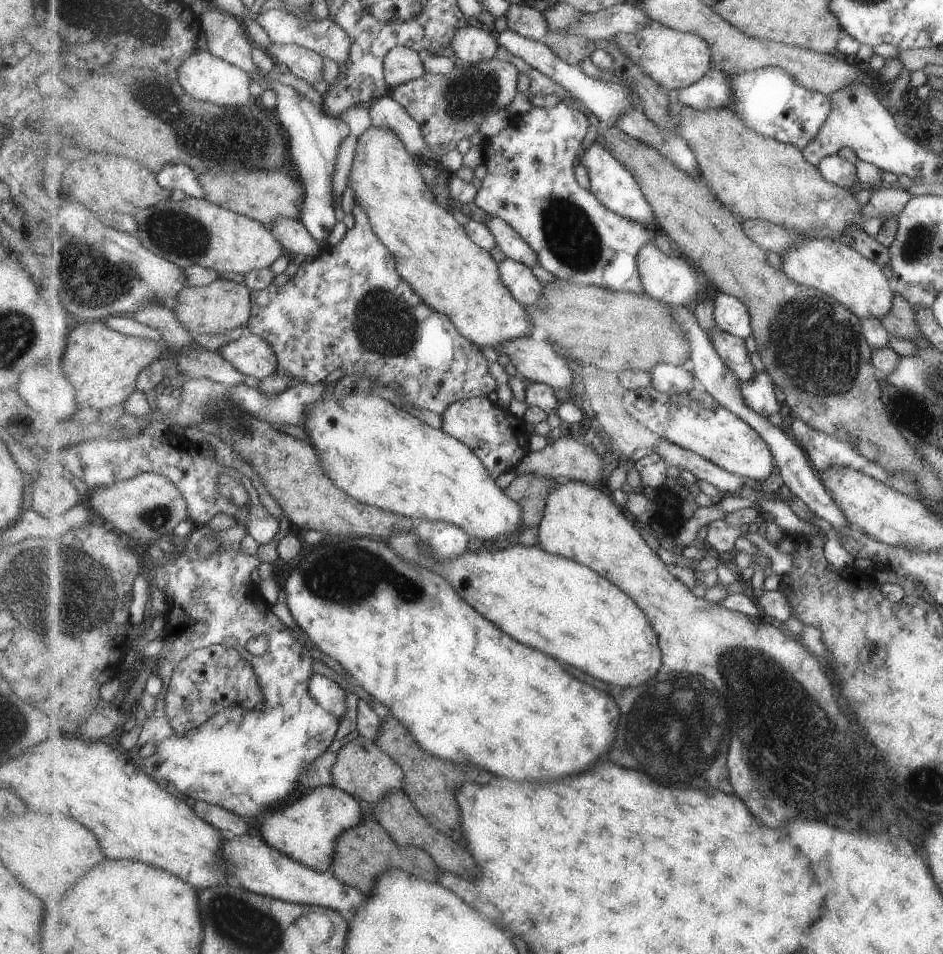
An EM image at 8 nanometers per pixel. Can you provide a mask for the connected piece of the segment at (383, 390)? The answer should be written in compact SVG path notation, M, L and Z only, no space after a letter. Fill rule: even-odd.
M355 204L353 216L356 220L354 227L346 232L343 240L333 247L325 246L324 251L316 259L312 259L309 264L303 263L298 268L297 273L285 285L270 285L265 290L252 291L253 316L248 322L246 333L261 336L261 338L265 338L270 342L278 358L276 374L279 376L291 376L300 382L312 385L329 381L336 376L356 374L358 382L354 385L355 391L383 397L409 412L413 407L417 407L420 409L429 409L442 415L454 402L487 395L489 392L497 390L499 384L497 384L497 380L489 372L489 365L491 363L485 358L485 354L481 352L480 346L465 339L447 314L443 314L443 312L438 312L437 310L433 310L431 306L427 306L423 298L413 289L413 286L407 280L403 279L399 268L397 268L395 254L377 236L377 232L373 230L373 224L369 220L369 212L361 204Z

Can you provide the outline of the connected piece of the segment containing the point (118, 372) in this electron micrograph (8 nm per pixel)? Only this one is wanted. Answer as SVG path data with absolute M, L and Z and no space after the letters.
M101 322L74 323L69 335L61 370L77 389L76 401L82 408L105 410L125 402L135 391L140 372L159 360L165 344L145 337L121 334Z

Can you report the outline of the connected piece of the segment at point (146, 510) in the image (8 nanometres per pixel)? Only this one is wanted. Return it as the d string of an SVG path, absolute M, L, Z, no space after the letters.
M143 473L130 479L119 480L96 491L85 491L85 499L88 500L95 514L100 517L100 521L104 524L113 525L124 536L129 534L131 538L146 542L165 538L165 535L171 533L179 522L187 521L190 518L185 495L169 478L157 473Z

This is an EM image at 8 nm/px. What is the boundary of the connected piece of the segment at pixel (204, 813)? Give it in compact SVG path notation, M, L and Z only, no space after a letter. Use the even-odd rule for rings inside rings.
M196 801L193 808L202 819L228 835L241 836L249 830L247 818L241 817L222 806L205 801Z

